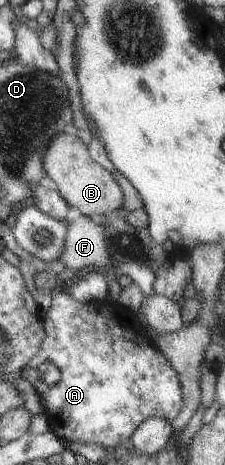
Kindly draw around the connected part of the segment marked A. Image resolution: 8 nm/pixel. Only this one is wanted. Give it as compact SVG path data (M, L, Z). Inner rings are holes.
M58 290L51 298L49 309L43 314L45 337L39 351L27 361L27 365L19 372L21 379L26 379L33 387L43 403L49 431L62 442L79 441L79 443L95 443L101 449L115 449L115 445L123 443L137 425L149 418L161 418L171 421L179 415L182 406L180 385L167 363L167 359L154 346L138 316L123 307L116 300L107 298L81 303L75 301L66 290ZM50 362L59 371L59 380L53 385L45 385L39 378L37 367L41 363Z

